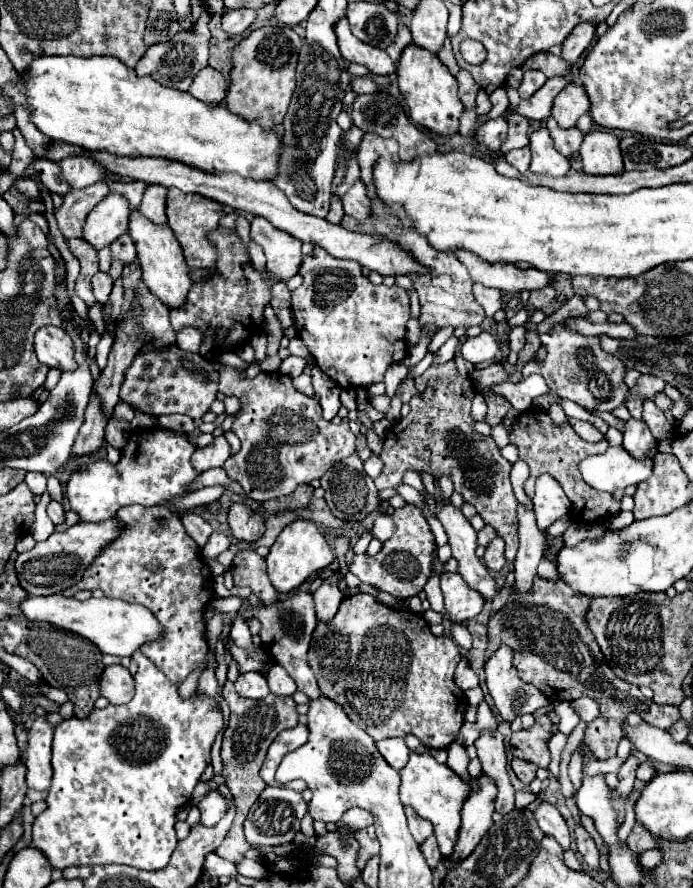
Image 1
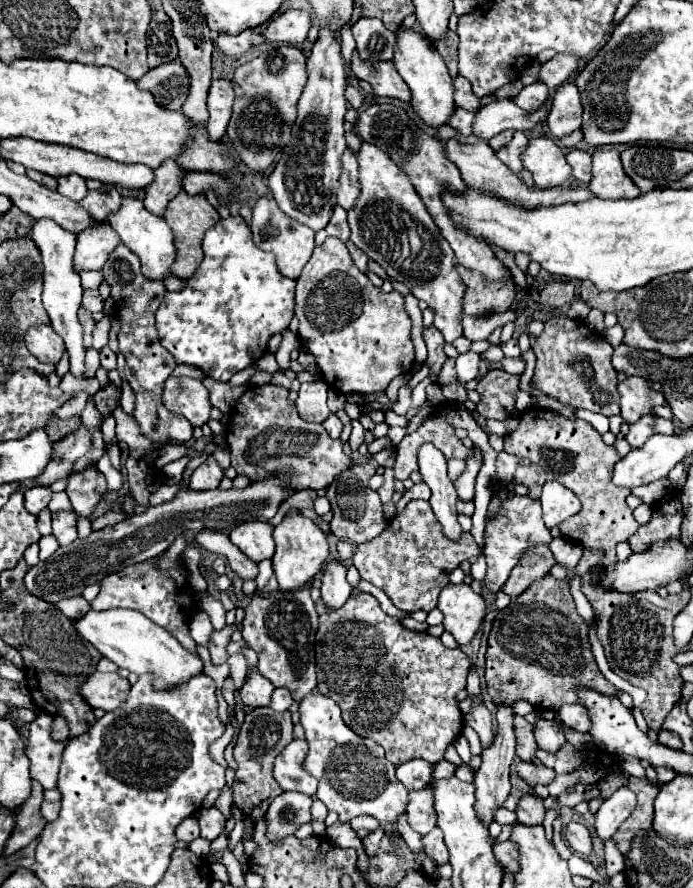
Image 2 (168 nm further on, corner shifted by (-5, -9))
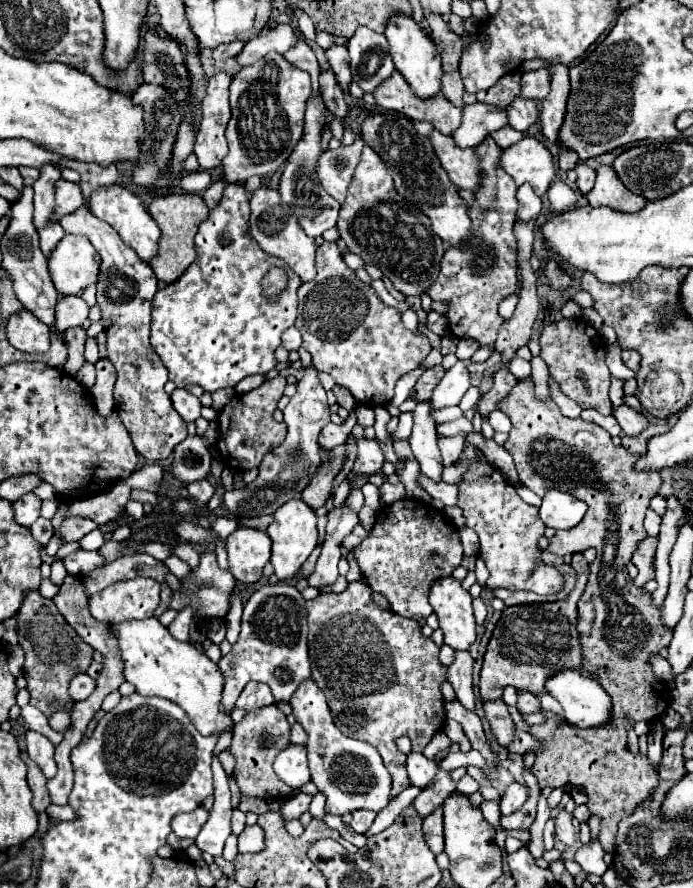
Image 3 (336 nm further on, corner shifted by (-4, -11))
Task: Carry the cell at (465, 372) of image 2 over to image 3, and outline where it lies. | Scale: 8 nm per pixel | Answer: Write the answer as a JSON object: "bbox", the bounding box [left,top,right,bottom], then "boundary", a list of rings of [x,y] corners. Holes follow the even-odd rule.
{"bbox":[430,360,470,410],"boundary":[[[458,360],[456,366],[452,366],[444,374],[440,384],[434,388],[432,398],[430,398],[432,408],[440,410],[446,406],[458,406],[468,388],[470,388],[470,376],[468,376],[466,364],[462,360]]]}

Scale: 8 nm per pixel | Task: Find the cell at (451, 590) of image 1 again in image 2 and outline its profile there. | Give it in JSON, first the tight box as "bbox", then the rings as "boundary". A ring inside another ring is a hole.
{"bbox":[437,584,487,644],"boundary":[[[447,584],[439,594],[437,608],[443,612],[443,626],[451,632],[457,644],[469,644],[479,630],[487,604],[481,594],[473,592],[469,584]]]}

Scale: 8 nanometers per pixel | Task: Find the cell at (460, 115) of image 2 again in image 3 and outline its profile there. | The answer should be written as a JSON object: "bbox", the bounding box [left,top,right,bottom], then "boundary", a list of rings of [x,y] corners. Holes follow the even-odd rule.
{"bbox":[374,70,460,134],"boundary":[[[396,70],[392,72],[392,78],[376,90],[374,98],[380,108],[400,112],[414,120],[432,122],[432,126],[442,134],[452,134],[452,130],[460,126],[460,108],[452,106],[440,92],[432,98],[418,98]]]}

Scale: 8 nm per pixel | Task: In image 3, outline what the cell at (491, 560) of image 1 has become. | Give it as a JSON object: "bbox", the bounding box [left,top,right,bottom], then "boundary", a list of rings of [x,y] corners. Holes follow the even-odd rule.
{"bbox":[458,446,564,594],"boundary":[[[464,446],[462,458],[460,462],[468,462],[468,470],[462,474],[462,480],[458,482],[458,506],[464,512],[466,518],[466,526],[472,528],[478,538],[480,538],[480,550],[478,556],[484,560],[486,568],[490,570],[490,578],[486,588],[494,590],[494,588],[508,588],[508,590],[530,590],[536,594],[556,594],[564,588],[564,578],[558,570],[552,566],[540,562],[540,548],[538,548],[538,538],[544,536],[544,522],[538,516],[538,508],[532,504],[526,504],[518,494],[516,488],[506,482],[506,478],[502,476],[500,470],[496,470],[494,466],[490,466],[486,462],[486,458],[476,458],[476,448],[474,446]]]}

